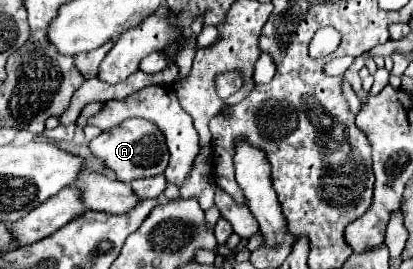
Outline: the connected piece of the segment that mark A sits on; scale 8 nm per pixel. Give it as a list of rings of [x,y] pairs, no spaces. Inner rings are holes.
[[[128,119],[114,127],[112,133],[100,133],[96,139],[90,141],[90,149],[124,183],[130,183],[140,177],[154,177],[158,173],[164,173],[164,169],[168,167],[166,139],[162,139],[162,131],[158,131],[158,127],[154,127],[154,123],[146,119]]]

